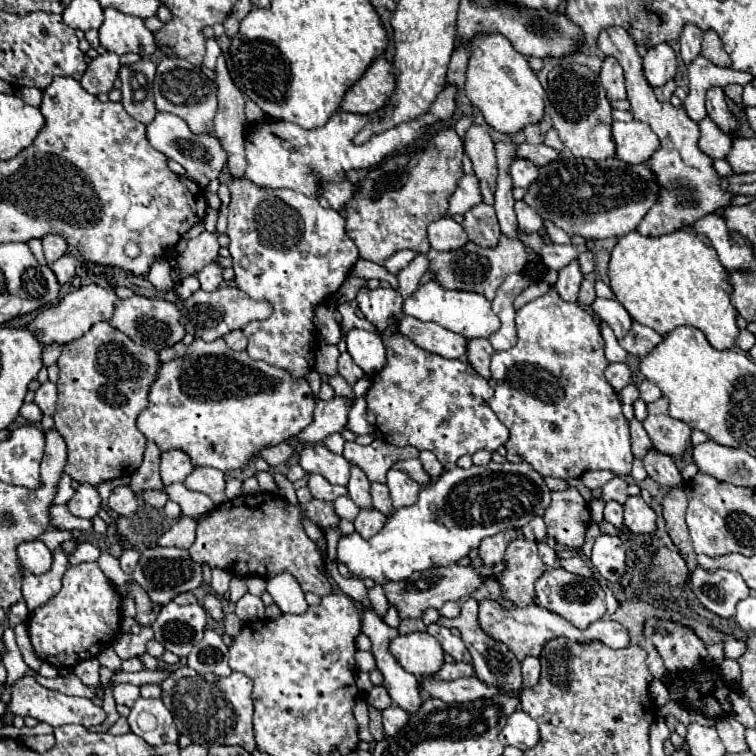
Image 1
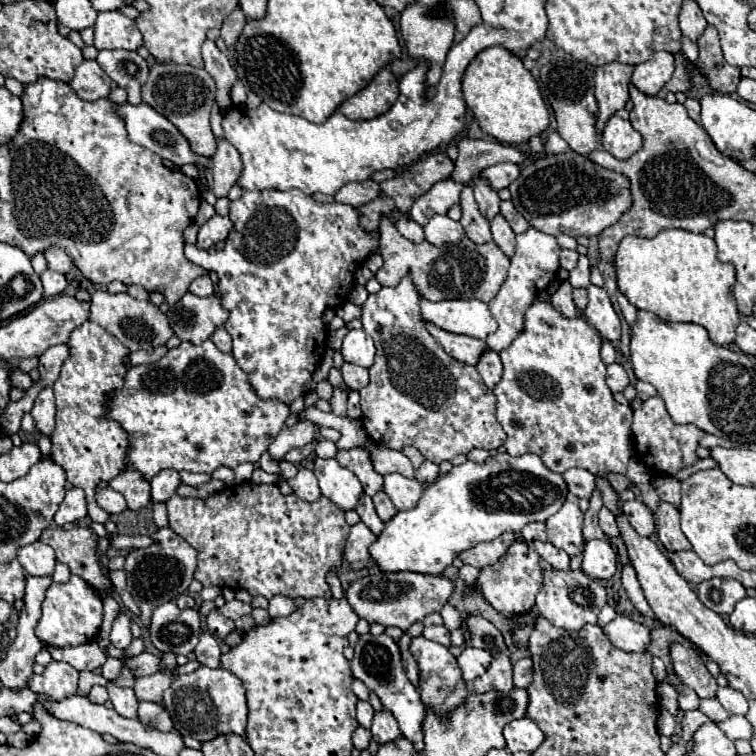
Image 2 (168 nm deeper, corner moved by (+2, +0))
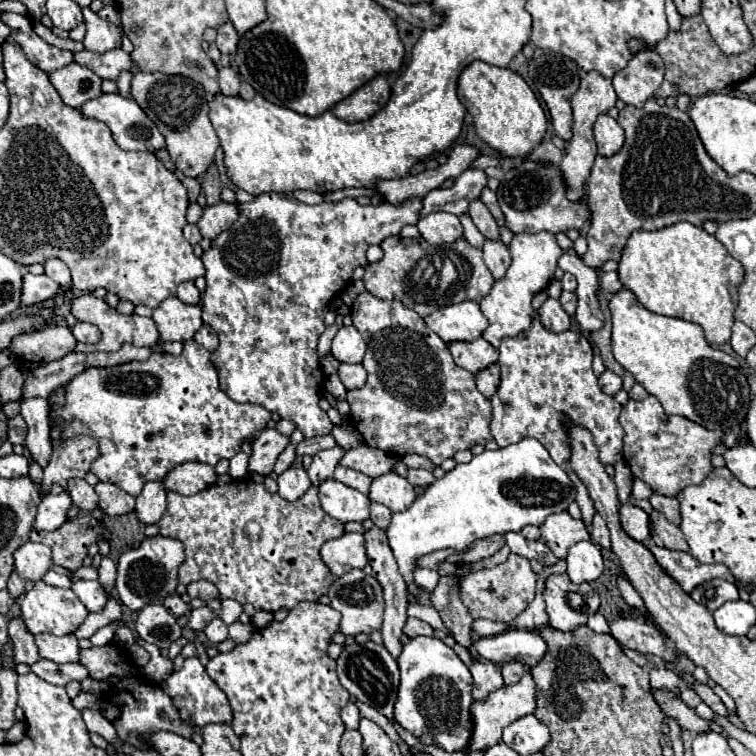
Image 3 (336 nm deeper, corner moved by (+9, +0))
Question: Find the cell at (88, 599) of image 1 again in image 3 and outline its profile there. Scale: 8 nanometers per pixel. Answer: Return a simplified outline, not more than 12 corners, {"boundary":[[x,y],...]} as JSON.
{"boundary":[[34,582],[20,610],[32,634],[72,634],[88,616],[72,590]]}

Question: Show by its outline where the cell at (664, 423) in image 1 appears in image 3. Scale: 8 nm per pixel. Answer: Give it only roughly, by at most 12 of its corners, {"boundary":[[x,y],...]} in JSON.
{"boundary":[[654,396],[622,408],[624,460],[676,496],[712,470],[724,438]]}

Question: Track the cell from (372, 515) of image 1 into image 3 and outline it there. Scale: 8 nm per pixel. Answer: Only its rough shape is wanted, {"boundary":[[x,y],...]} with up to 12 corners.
{"boundary":[[346,532],[320,548],[334,576],[368,564],[364,536]]}

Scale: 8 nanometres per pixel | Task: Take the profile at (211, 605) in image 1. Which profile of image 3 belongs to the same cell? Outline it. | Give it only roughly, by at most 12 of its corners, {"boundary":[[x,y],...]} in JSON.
{"boundary":[[214,620],[204,628],[210,642],[218,644],[228,638],[228,626]]}

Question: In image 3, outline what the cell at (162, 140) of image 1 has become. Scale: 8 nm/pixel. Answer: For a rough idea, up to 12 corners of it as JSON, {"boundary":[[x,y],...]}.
{"boundary":[[100,94],[80,106],[122,150],[156,152],[164,136],[134,98]]}

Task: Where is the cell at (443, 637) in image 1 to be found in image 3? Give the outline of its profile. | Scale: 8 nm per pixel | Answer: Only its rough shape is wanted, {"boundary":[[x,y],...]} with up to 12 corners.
{"boundary":[[408,618],[404,634],[432,636],[432,626],[418,618]]}

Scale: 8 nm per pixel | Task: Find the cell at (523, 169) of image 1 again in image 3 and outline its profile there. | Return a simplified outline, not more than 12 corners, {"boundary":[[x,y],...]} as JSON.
{"boundary":[[468,168],[448,190],[436,188],[422,198],[420,218],[432,212],[468,210],[488,178]]}

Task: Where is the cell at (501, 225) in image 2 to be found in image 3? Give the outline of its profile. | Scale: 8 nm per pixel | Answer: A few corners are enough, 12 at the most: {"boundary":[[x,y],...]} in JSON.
{"boundary":[[486,240],[484,262],[494,280],[510,266],[508,246]]}

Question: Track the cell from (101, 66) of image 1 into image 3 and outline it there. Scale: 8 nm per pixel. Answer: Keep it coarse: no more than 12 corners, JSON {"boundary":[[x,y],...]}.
{"boundary":[[76,62],[48,74],[62,102],[80,108],[102,80]]}

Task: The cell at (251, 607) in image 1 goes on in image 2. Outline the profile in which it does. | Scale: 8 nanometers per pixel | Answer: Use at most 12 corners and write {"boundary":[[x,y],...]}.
{"boundary":[[233,600],[221,608],[223,616],[237,620],[251,614],[247,602]]}

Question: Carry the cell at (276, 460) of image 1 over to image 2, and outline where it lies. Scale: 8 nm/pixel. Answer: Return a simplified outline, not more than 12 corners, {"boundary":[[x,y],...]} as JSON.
{"boundary":[[311,446],[289,450],[283,460],[297,464],[315,450]]}

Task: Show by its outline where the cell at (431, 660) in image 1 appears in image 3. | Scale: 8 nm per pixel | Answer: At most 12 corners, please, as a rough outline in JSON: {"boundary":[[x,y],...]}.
{"boundary":[[442,640],[398,656],[396,722],[466,752],[472,674]]}

